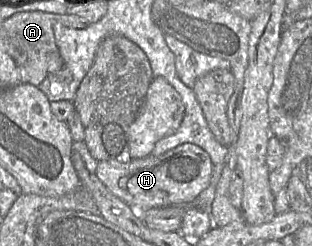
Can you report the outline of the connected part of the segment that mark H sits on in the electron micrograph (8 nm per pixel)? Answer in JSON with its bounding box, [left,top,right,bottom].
[95,143,213,215]

